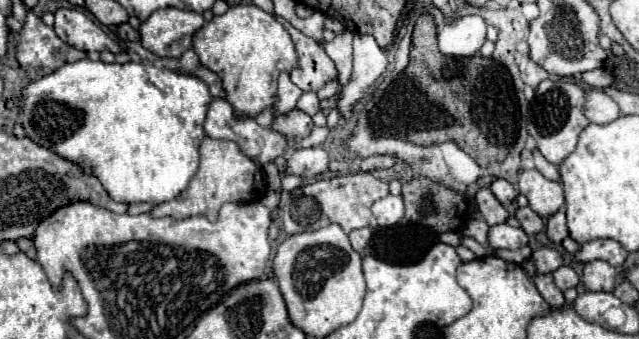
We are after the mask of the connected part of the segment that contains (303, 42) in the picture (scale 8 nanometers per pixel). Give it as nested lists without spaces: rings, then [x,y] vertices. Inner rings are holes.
[[[276,17],[276,19],[290,33],[300,59],[300,67],[290,73],[292,83],[296,83],[302,91],[318,91],[328,81],[334,81],[338,77],[338,71],[334,61],[326,55],[324,47],[318,41],[306,37],[296,27],[292,27],[286,19],[282,17]]]

